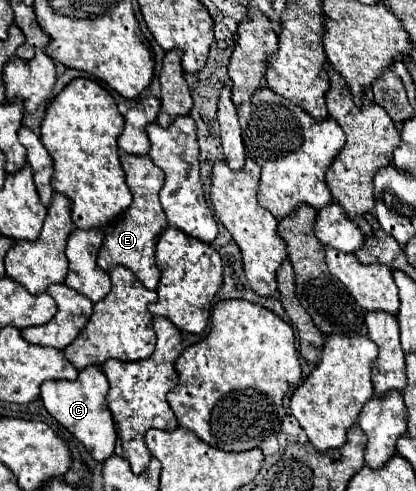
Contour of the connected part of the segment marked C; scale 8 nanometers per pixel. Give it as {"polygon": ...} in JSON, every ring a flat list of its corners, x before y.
{"polygon":[[98,366,84,368,76,380,54,380,42,384,42,402,46,410,74,436,78,438,84,448,92,454,96,462,104,462,108,456,114,454,116,444,116,428,112,414,106,406,106,394,108,394,108,382,104,372]]}

